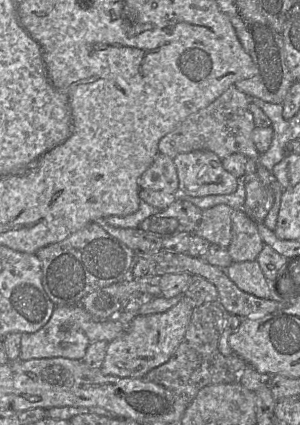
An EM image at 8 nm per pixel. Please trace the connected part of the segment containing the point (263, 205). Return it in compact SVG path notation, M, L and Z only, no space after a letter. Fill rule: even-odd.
M247 158L245 174L245 202L242 210L256 223L264 220L274 204L274 194L270 188L264 186L257 175L256 161Z

